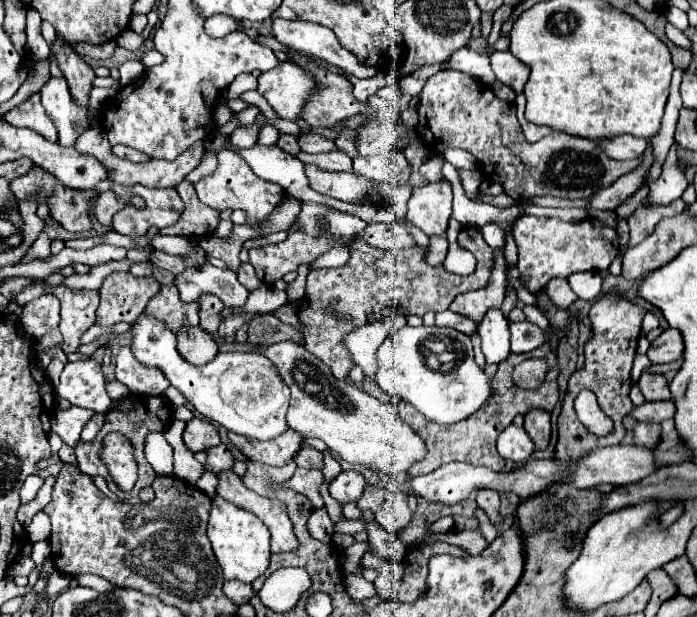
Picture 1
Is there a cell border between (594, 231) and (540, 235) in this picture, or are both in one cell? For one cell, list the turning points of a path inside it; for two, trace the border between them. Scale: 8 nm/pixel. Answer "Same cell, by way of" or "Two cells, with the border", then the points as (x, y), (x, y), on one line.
Same cell, by way of (567, 231)

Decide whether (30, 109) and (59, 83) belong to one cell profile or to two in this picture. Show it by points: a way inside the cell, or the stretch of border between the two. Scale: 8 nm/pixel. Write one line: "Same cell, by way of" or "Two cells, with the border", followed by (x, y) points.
Two cells, with the border (40, 94), (41, 102), (45, 107), (47, 116), (49, 116), (51, 122), (53, 122), (55, 128), (57, 128), (58, 130), (58, 143)

